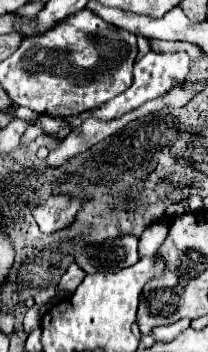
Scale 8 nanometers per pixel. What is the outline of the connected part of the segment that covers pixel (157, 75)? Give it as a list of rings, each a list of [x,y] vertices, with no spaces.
[[[149,50],[143,58],[139,58],[135,62],[135,70],[133,70],[133,86],[129,90],[125,90],[123,94],[115,96],[113,100],[109,100],[107,104],[103,104],[101,108],[95,108],[91,112],[83,112],[79,116],[69,116],[69,118],[51,118],[51,116],[39,116],[39,122],[37,126],[41,126],[45,130],[45,134],[55,134],[59,128],[63,128],[65,124],[71,124],[73,128],[81,126],[83,120],[87,118],[97,118],[97,120],[103,120],[103,122],[109,122],[137,106],[141,106],[143,102],[147,100],[153,100],[161,94],[165,94],[171,86],[179,84],[179,82],[185,82],[187,80],[187,74],[189,74],[189,56],[187,52],[155,52],[155,50]]]

